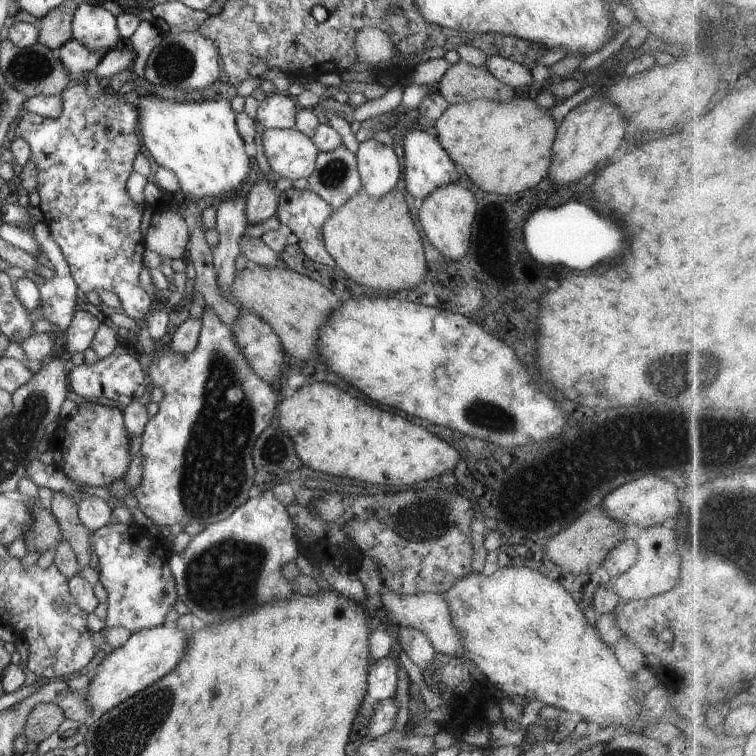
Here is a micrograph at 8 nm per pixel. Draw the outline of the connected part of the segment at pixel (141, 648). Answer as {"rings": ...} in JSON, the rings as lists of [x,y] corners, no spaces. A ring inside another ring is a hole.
{"rings":[[[164,624],[153,629],[132,633],[130,638],[107,654],[91,673],[87,688],[86,702],[92,710],[108,712],[120,702],[143,691],[147,686],[167,675],[180,662],[187,647],[188,633],[174,628],[174,624]]]}

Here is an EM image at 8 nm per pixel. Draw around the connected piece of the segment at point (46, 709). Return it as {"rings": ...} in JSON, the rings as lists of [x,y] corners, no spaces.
{"rings":[[[54,703],[37,704],[26,719],[23,733],[29,742],[40,744],[66,719],[65,714],[59,706]]]}

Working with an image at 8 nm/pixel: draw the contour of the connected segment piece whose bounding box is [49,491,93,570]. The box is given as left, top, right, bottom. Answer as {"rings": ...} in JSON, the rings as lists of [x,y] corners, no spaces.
{"rings":[[[54,491],[49,511],[57,520],[61,535],[69,542],[75,552],[82,570],[87,568],[90,558],[92,558],[92,532],[80,520],[77,503],[69,494],[62,491]]]}

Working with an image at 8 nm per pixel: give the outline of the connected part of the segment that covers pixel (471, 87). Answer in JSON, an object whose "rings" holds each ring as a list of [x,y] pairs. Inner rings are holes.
{"rings":[[[463,59],[451,64],[436,86],[450,105],[473,100],[505,103],[517,96],[514,87],[500,82],[485,66],[476,67]]]}

